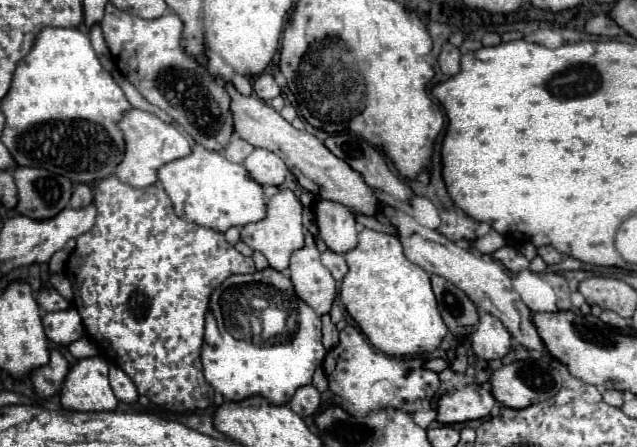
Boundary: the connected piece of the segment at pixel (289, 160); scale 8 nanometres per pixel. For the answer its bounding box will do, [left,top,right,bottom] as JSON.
[226,82,378,216]

